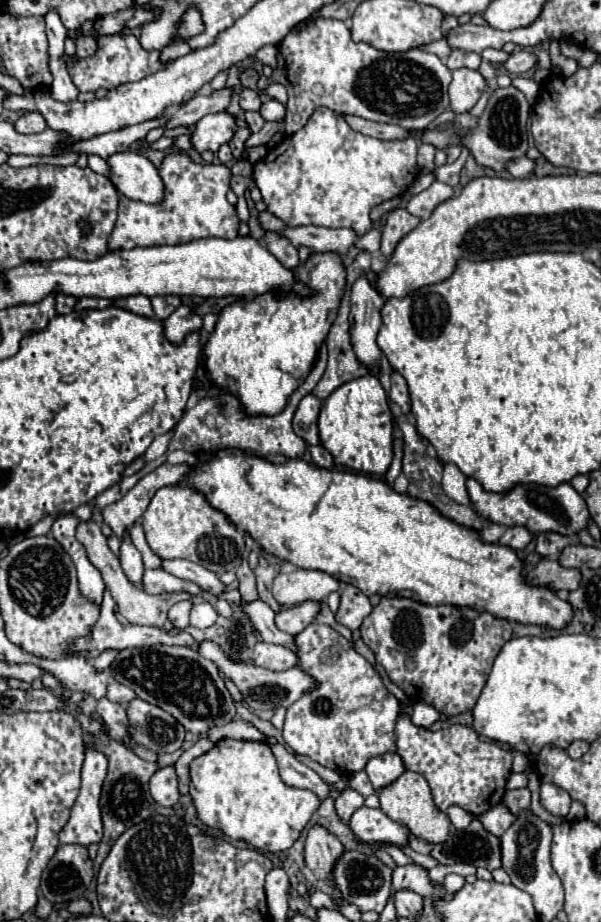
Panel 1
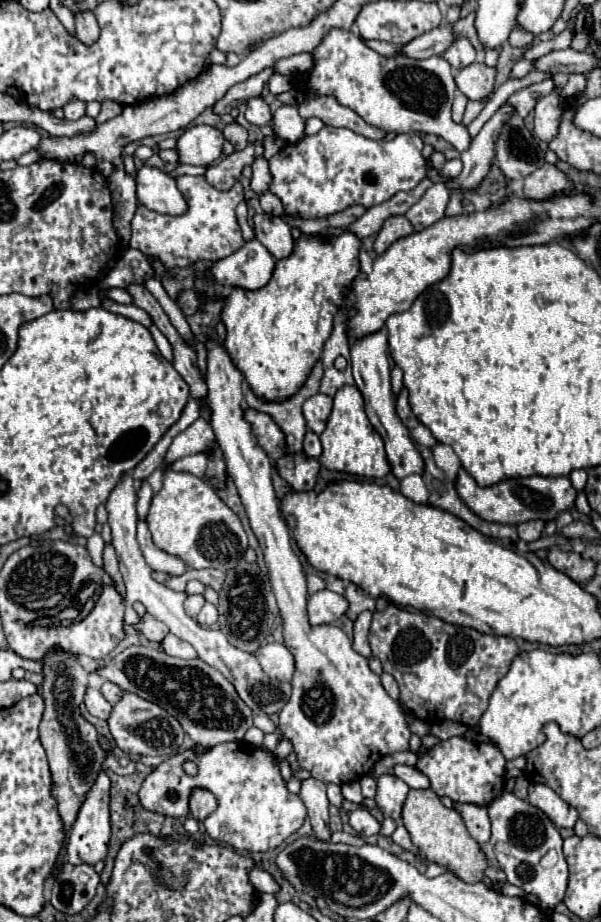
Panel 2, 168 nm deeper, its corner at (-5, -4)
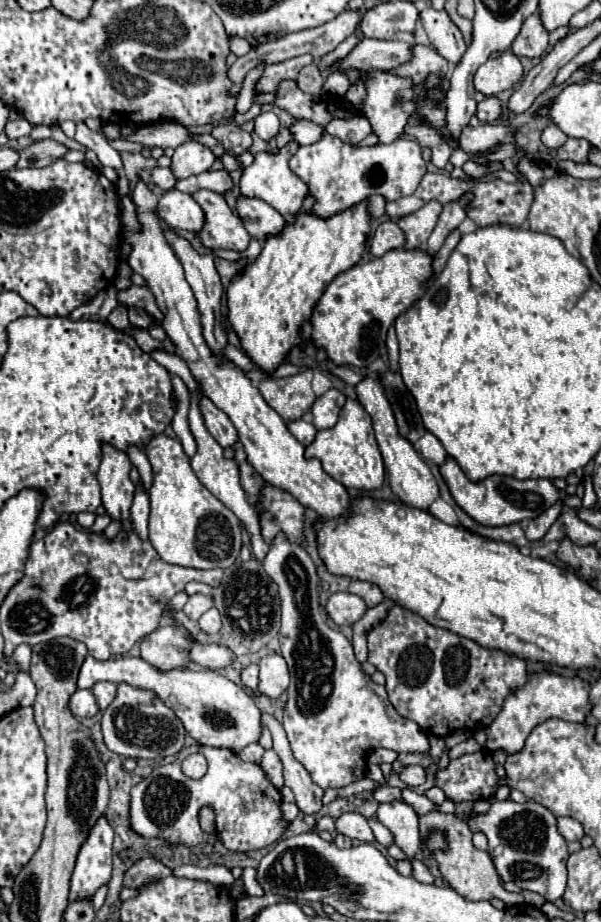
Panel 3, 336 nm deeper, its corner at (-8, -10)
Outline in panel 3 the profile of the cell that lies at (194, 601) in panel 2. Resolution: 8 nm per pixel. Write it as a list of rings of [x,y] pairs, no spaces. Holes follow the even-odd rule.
[[[191,595],[189,597],[189,601],[187,601],[187,605],[183,607],[183,611],[185,611],[185,615],[189,617],[189,619],[199,619],[207,609],[211,609],[213,607],[213,599],[211,597],[205,597],[205,595]]]

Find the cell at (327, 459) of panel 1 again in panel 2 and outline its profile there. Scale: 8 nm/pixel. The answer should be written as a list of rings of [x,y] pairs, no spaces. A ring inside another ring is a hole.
[[[306,431],[306,435],[304,435],[304,443],[302,443],[302,447],[304,447],[304,451],[310,455],[310,457],[320,457],[320,453],[322,453],[322,445],[320,445],[320,439],[318,439],[318,435],[314,433],[314,431]]]

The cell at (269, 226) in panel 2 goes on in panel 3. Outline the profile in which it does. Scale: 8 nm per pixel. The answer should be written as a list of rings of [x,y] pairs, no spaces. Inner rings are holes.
[[[241,197],[237,201],[237,209],[239,209],[239,217],[245,223],[245,229],[257,241],[265,241],[269,237],[275,237],[275,235],[283,233],[283,229],[287,225],[285,219],[265,201]]]

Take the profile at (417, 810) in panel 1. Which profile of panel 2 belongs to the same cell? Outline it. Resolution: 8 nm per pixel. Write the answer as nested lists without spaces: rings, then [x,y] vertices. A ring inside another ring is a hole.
[[[412,789],[408,793],[402,811],[402,823],[408,829],[412,843],[420,849],[420,853],[426,857],[428,863],[448,867],[448,871],[454,873],[464,883],[478,883],[484,879],[484,871],[488,869],[488,857],[484,849],[470,837],[462,817],[456,811],[444,807],[432,789],[422,791]]]

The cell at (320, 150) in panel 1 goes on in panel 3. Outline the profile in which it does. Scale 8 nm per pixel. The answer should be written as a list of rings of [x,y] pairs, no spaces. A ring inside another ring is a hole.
[[[323,135],[317,143],[299,147],[291,157],[289,167],[309,187],[309,195],[315,199],[311,209],[313,215],[329,219],[365,201],[371,193],[385,197],[385,201],[397,201],[411,195],[425,175],[427,163],[421,157],[419,143],[407,137],[399,137],[391,145],[359,147],[345,143],[335,135]]]

